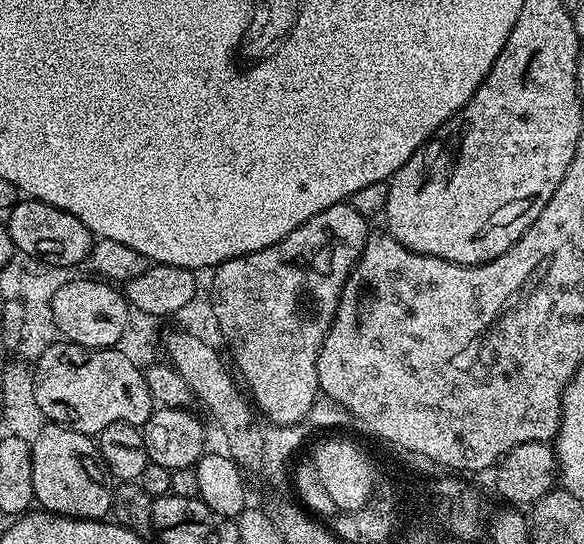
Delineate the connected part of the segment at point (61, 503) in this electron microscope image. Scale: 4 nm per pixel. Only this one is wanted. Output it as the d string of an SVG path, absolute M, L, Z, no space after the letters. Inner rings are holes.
M46 423L35 441L30 443L30 454L34 500L45 512L56 513L60 517L78 517L82 521L96 521L105 518L111 512L112 481L101 457L98 456L98 446L93 436L72 431L63 425Z

